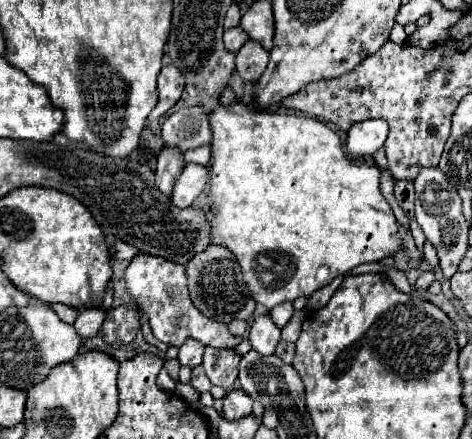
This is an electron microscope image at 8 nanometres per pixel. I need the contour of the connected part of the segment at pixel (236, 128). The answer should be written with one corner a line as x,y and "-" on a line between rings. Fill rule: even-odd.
236,103
234,107
218,105
210,113
210,127
212,235
222,237
224,245
234,251
256,303
272,309
278,303
312,295
324,287
324,283
316,279
322,265
328,267
328,281
332,281
360,263
382,261
406,249
394,213
380,193
380,169
376,165
350,161
342,151
340,137
326,123
314,117
272,115

